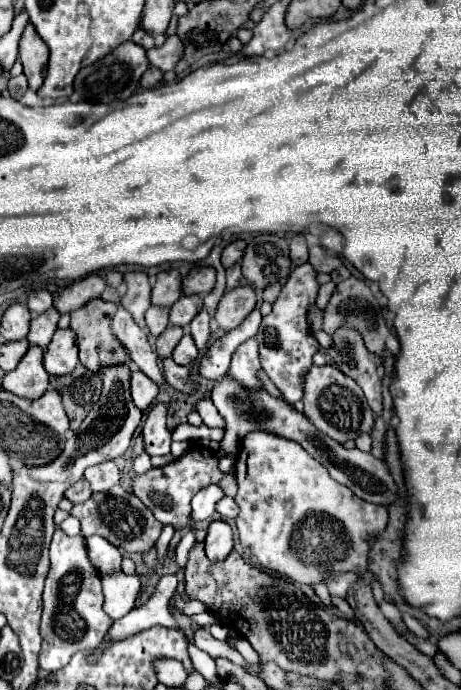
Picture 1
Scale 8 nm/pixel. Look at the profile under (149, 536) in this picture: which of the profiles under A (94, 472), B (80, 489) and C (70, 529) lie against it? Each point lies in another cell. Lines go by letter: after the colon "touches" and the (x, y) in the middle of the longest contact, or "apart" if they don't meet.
A: touches (107, 490)
B: touches (85, 500)
C: touches (78, 520)

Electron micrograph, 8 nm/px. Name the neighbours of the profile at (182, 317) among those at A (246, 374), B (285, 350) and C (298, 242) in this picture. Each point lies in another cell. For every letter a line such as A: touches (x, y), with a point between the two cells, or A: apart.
A: apart
B: apart
C: apart

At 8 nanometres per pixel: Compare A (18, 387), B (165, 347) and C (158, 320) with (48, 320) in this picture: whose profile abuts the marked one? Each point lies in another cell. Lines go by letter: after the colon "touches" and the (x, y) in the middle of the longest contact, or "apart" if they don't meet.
A: touches (37, 345)
B: apart
C: apart

